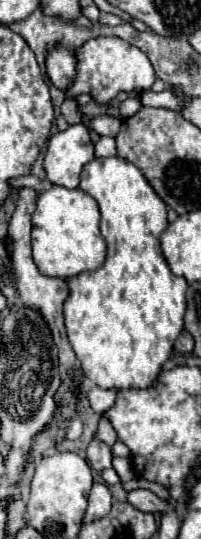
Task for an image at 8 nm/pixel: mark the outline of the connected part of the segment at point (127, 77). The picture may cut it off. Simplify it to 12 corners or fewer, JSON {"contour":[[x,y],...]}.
{"contour":[[118,37],[78,49],[72,97],[108,103],[156,81],[148,55]]}

